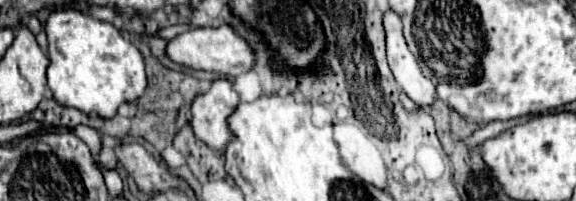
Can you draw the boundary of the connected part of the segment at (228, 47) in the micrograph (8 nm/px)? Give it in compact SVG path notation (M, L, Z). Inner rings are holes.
M221 25L217 29L215 27L197 27L191 31L185 31L169 41L167 55L179 65L187 65L191 69L217 71L227 77L237 77L255 67L253 49L249 47L247 39L243 39L231 25Z

